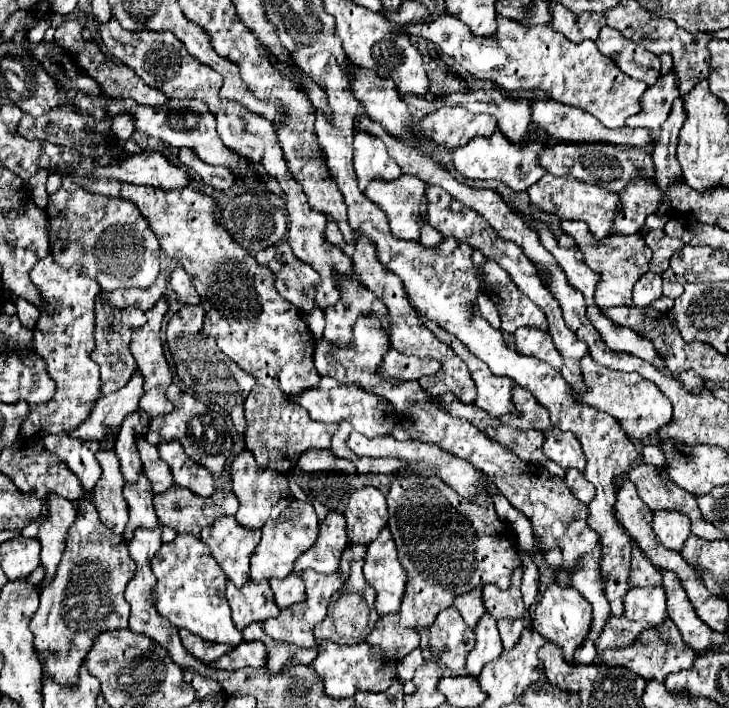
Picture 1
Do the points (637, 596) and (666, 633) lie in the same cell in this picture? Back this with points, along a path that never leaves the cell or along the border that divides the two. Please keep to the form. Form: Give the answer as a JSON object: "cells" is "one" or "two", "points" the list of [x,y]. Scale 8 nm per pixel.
{"cells":"two","points":[[609,649],[626,648],[628,645],[633,645],[634,641],[637,641],[637,638],[641,636],[641,632],[646,629],[658,628],[667,618]]}

